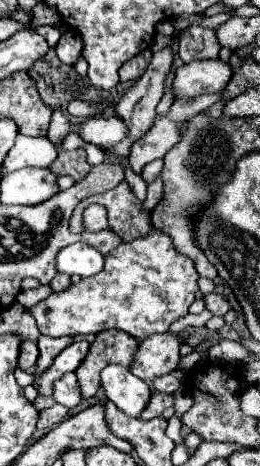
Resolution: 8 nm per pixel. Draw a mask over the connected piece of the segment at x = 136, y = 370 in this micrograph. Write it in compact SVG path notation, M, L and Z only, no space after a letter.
M161 333L143 339L131 363L131 373L143 381L167 375L179 365L179 343L177 335Z

